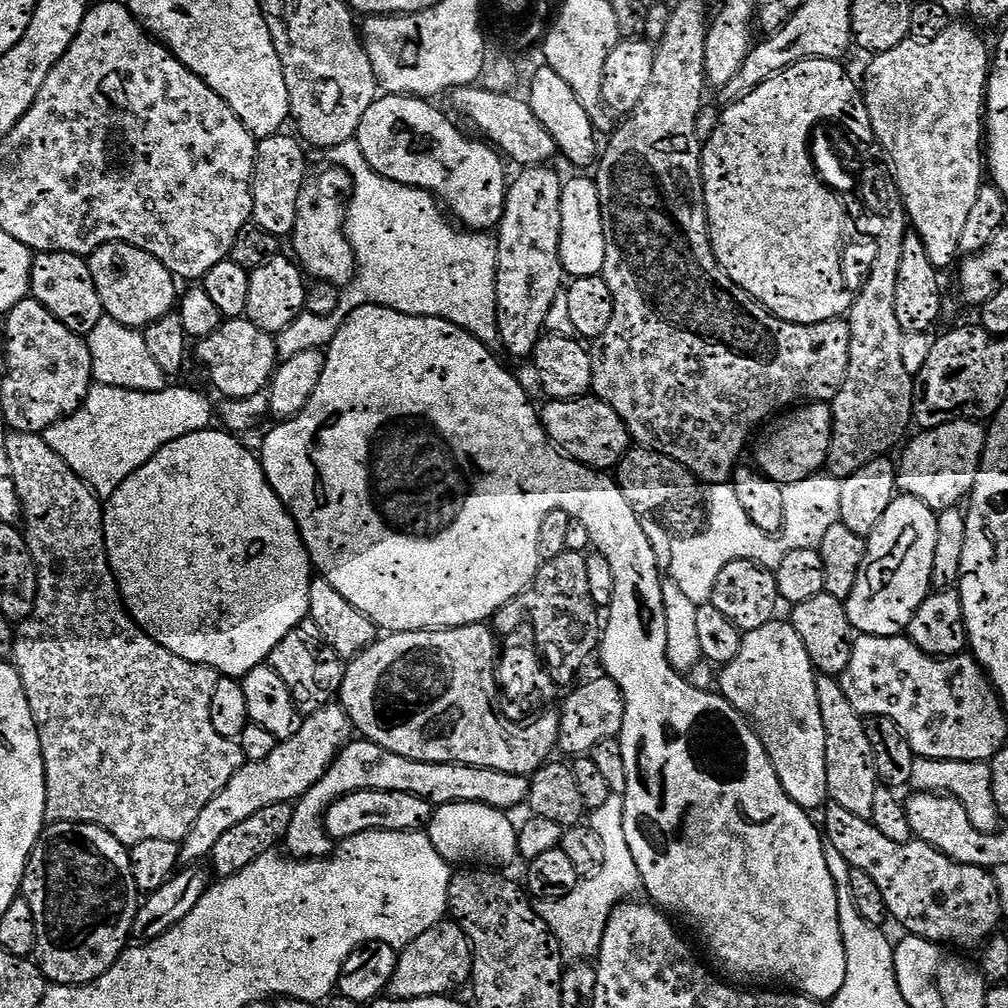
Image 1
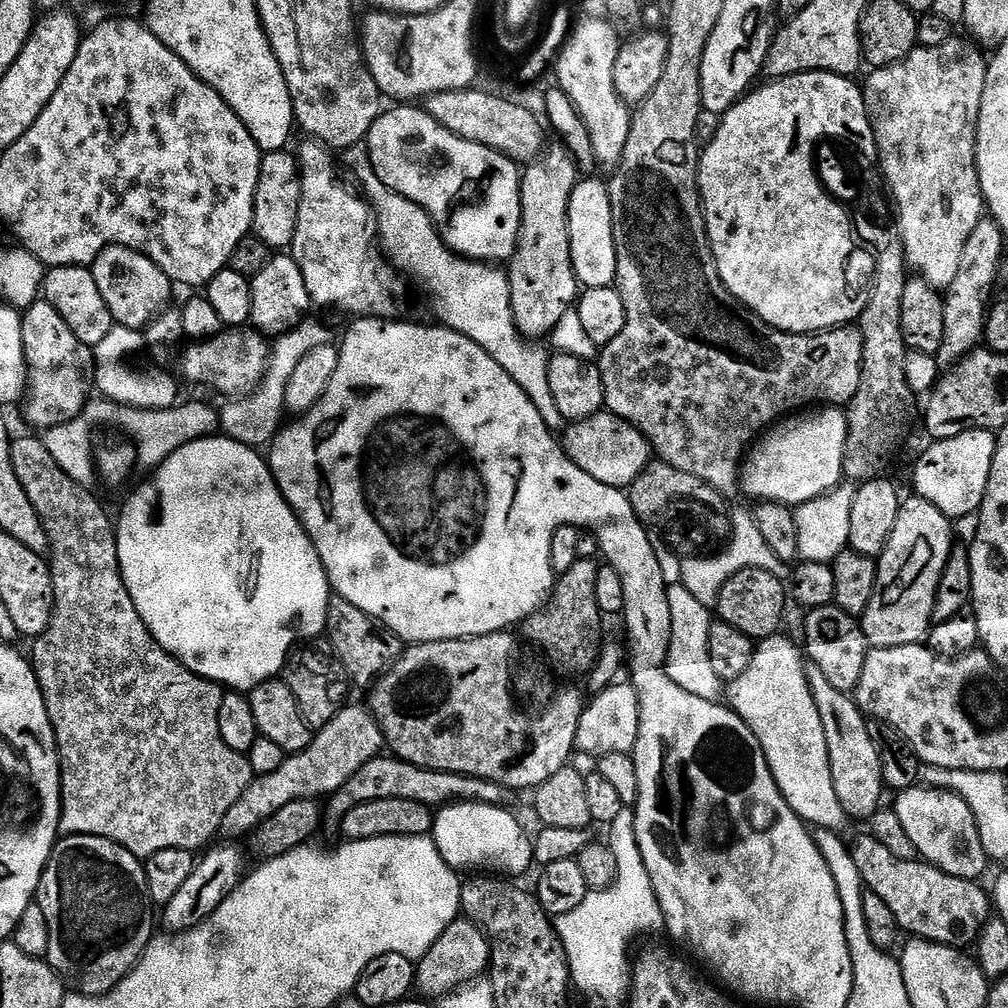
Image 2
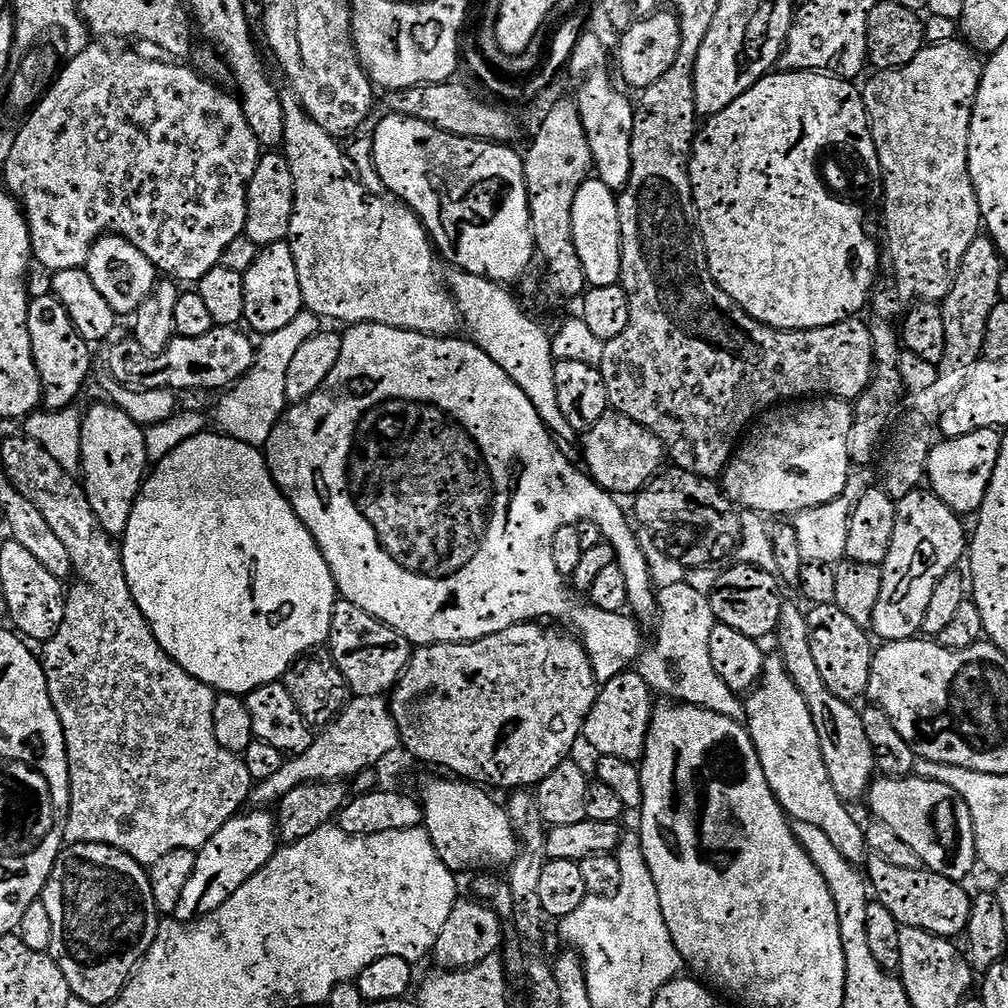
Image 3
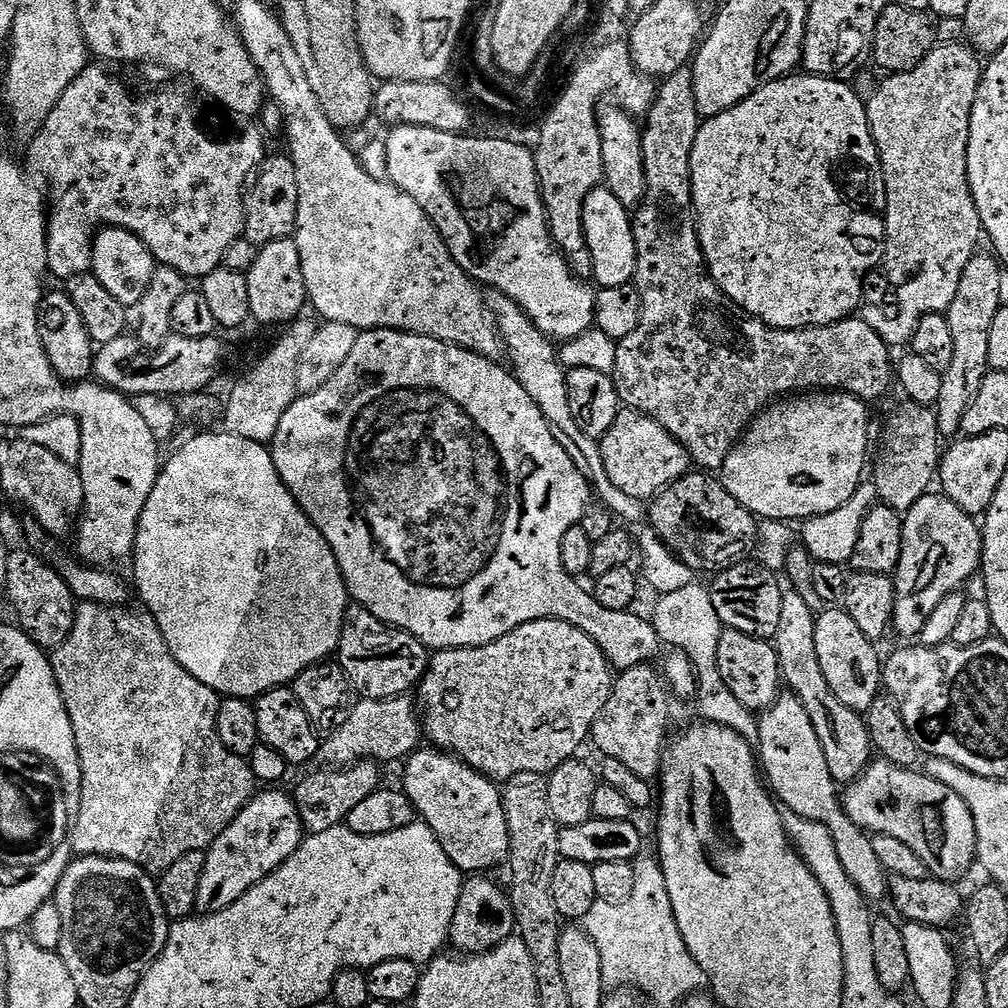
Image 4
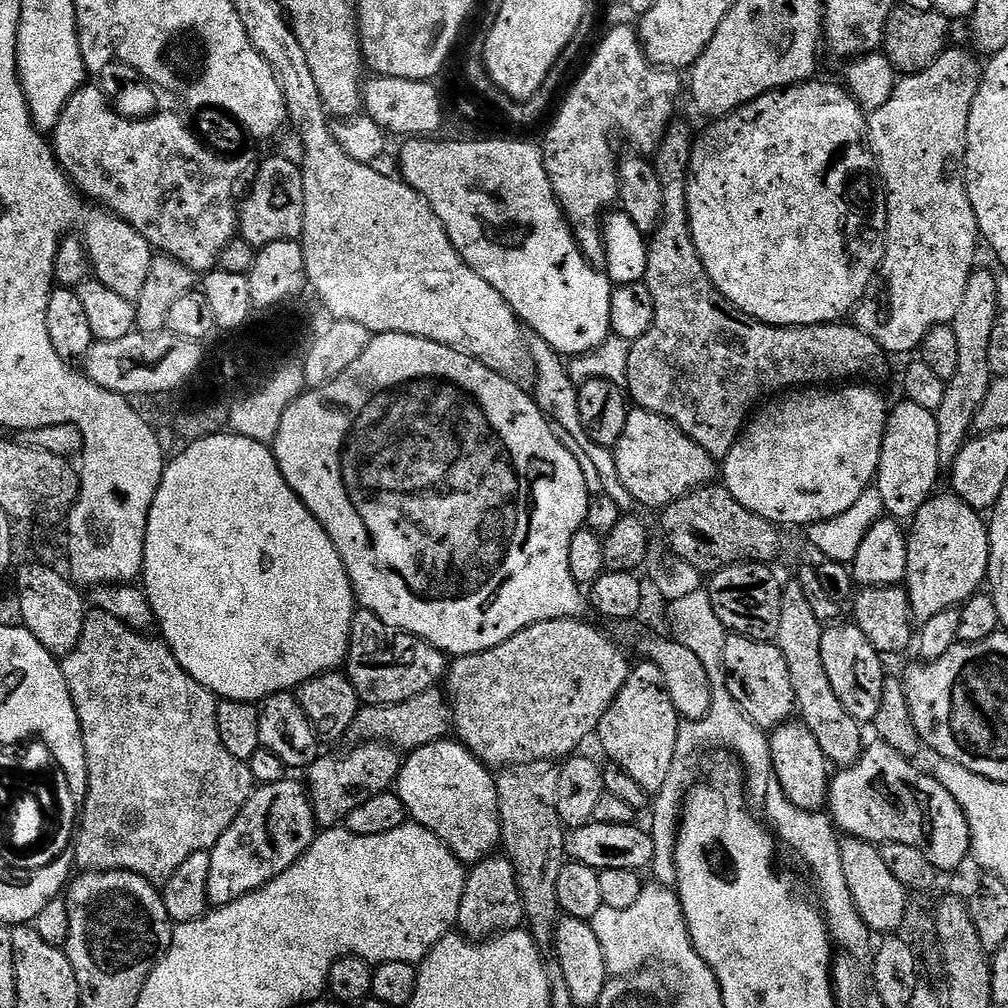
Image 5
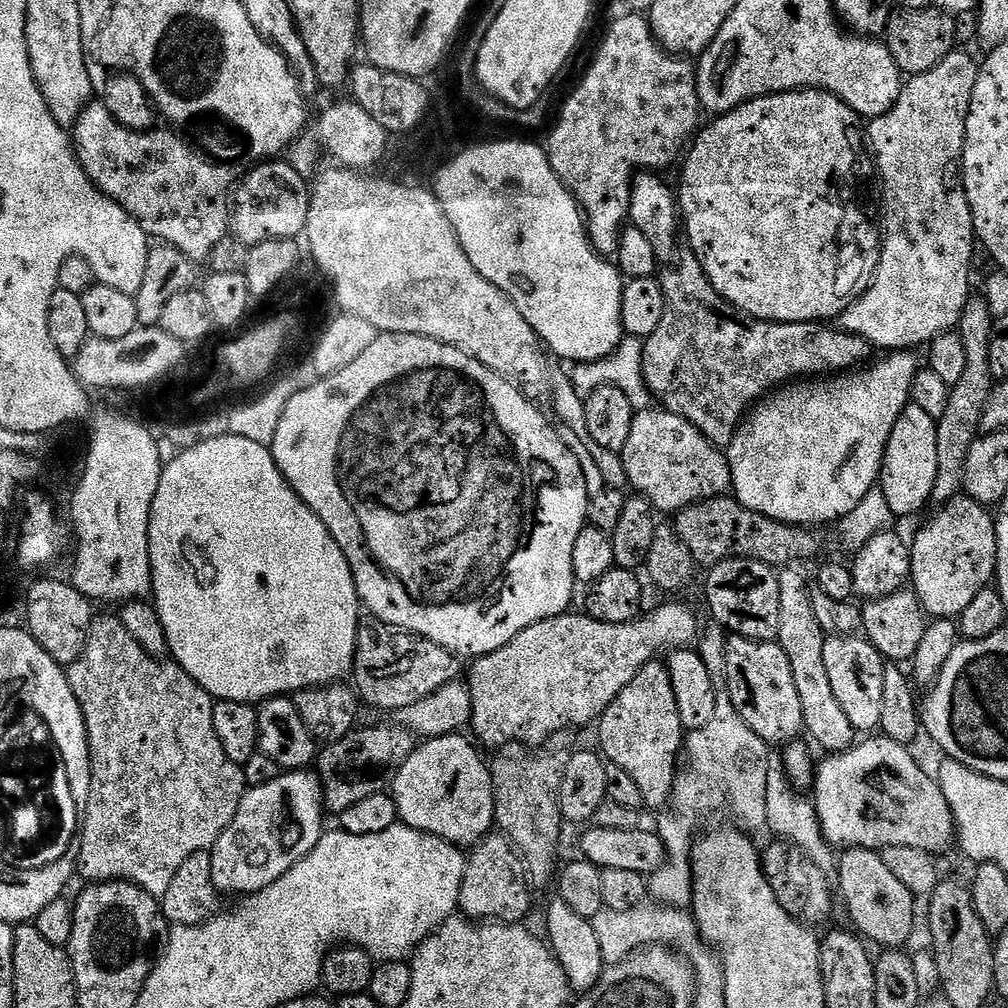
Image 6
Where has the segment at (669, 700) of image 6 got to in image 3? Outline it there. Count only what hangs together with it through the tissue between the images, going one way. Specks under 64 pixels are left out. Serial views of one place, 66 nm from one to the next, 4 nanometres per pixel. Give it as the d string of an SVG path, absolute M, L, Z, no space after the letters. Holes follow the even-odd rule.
M635 670L618 674L618 678L603 681L602 687L596 693L594 706L584 723L583 743L588 743L600 756L639 761L643 757L648 731L652 725L652 698L654 692Z

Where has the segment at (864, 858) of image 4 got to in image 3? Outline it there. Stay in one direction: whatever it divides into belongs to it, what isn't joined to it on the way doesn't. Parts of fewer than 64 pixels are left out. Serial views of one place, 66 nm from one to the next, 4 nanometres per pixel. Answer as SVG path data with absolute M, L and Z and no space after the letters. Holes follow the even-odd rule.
M769 655L765 659L764 674L746 700L746 727L758 750L762 768L766 770L766 780L770 782L770 790L793 821L810 822L810 826L818 826L825 832L826 838L830 838L830 842L834 842L834 846L838 848L838 852L844 858L851 864L863 865L870 855L865 825L863 823L860 825L852 817L852 812L848 809L851 807L842 798L838 798L838 794L834 790L834 782L830 782L830 774L826 774L826 762L822 758L818 726L814 722L810 706L802 694L802 690L794 682L783 655L775 655Z

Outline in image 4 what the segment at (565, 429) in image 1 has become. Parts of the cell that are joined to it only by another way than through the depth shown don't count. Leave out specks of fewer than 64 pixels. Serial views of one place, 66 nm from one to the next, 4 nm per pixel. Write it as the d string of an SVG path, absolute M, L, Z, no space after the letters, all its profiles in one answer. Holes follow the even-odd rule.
M621 407L614 426L610 426L610 430L598 443L610 482L630 498L651 501L665 488L689 475L688 451L645 412Z

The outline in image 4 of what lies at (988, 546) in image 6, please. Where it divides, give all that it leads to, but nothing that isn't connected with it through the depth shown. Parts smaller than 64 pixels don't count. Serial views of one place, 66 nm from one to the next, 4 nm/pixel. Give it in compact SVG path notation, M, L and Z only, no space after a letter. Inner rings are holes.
M943 494L918 498L911 510L903 513L902 519L902 558L894 573L896 597L892 628L900 636L916 638L934 608L979 573L984 537L981 525Z

